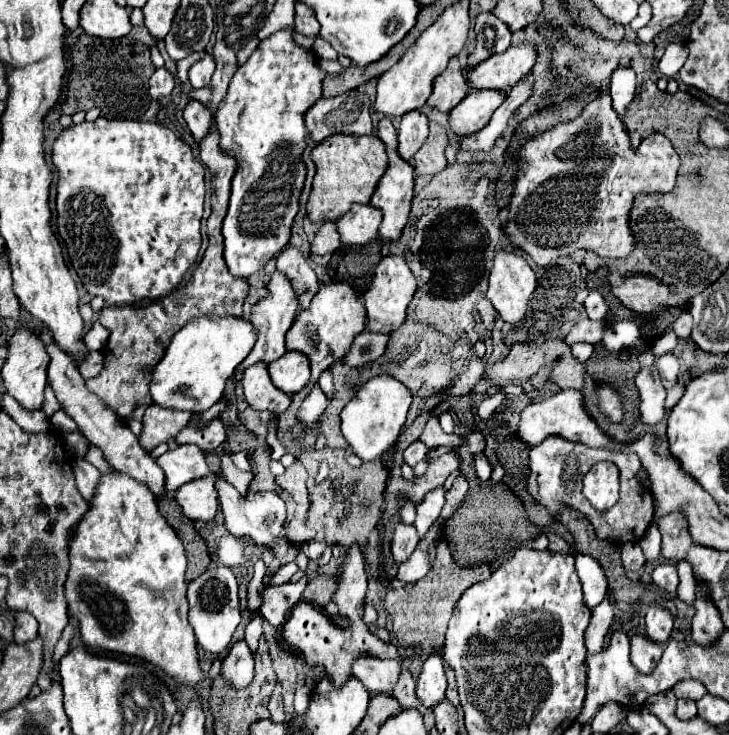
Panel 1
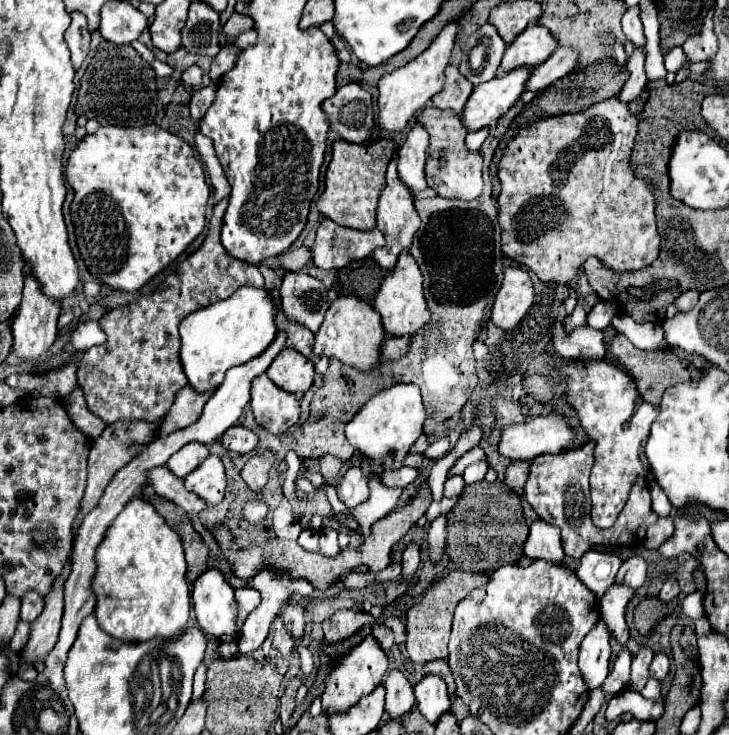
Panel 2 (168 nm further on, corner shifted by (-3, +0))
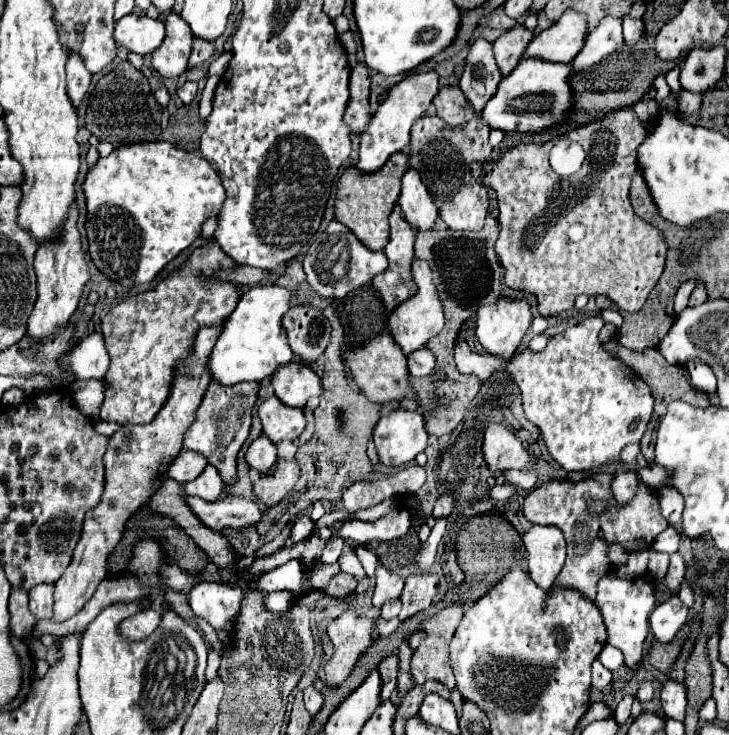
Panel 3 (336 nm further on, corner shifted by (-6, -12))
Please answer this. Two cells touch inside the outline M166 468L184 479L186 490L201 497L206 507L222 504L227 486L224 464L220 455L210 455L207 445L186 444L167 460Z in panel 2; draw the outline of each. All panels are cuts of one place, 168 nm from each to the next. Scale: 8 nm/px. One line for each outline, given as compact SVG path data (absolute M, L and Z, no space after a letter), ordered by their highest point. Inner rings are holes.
M192 442L175 452L167 460L166 468L169 468L169 471L173 472L174 476L184 479L193 470L196 470L208 456L210 456L210 451L207 445Z
M210 455L196 470L184 478L184 486L187 491L201 497L206 507L217 507L222 504L226 493L225 476L225 468L220 455Z

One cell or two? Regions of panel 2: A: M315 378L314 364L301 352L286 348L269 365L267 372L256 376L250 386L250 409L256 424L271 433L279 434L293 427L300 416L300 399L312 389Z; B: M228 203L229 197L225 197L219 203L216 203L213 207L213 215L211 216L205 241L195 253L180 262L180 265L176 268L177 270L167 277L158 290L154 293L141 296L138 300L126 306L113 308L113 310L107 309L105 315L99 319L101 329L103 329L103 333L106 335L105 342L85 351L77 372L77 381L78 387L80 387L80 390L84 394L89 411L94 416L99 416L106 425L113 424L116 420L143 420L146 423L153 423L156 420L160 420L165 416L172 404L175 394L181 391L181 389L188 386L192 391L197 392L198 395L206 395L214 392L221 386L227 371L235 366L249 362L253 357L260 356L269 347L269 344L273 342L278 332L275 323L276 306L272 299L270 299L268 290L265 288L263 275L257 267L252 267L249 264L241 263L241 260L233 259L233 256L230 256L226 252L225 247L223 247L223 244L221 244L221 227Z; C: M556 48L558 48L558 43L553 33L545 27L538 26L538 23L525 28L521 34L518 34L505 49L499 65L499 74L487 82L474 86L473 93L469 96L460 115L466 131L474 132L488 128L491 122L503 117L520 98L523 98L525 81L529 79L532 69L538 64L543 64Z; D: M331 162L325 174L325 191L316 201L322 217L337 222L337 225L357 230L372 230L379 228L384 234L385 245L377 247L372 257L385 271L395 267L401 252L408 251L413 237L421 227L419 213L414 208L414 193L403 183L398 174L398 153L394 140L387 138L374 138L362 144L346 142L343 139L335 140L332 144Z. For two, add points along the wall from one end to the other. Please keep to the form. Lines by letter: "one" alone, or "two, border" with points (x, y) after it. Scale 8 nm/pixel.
A: two, border (266, 372), (275, 384), (298, 396)
B: two, border (264, 287), (242, 285), (230, 297), (199, 307), (179, 323), (177, 358), (187, 385)
C: two, border (531, 69), (522, 66), (499, 74)
D: two, border (396, 152), (388, 162), (384, 178), (385, 182), (379, 192), (375, 211), (376, 226)

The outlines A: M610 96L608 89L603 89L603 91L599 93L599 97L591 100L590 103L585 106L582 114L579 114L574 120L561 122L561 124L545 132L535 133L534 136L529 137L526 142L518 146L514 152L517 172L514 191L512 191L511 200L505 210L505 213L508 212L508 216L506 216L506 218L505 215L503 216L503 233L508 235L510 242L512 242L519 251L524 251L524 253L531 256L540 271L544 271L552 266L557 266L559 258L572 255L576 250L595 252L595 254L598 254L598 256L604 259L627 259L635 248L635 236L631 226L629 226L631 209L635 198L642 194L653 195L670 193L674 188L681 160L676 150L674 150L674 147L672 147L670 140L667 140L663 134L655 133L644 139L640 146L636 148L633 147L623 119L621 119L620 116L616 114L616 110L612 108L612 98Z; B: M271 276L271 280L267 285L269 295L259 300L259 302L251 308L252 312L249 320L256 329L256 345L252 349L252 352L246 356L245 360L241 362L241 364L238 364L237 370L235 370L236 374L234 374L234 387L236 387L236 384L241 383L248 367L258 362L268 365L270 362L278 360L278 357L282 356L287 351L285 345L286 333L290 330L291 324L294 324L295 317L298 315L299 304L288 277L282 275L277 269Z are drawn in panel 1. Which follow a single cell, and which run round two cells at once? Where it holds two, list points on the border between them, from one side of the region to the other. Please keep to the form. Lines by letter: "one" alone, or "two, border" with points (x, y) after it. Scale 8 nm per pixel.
A: one
B: one

